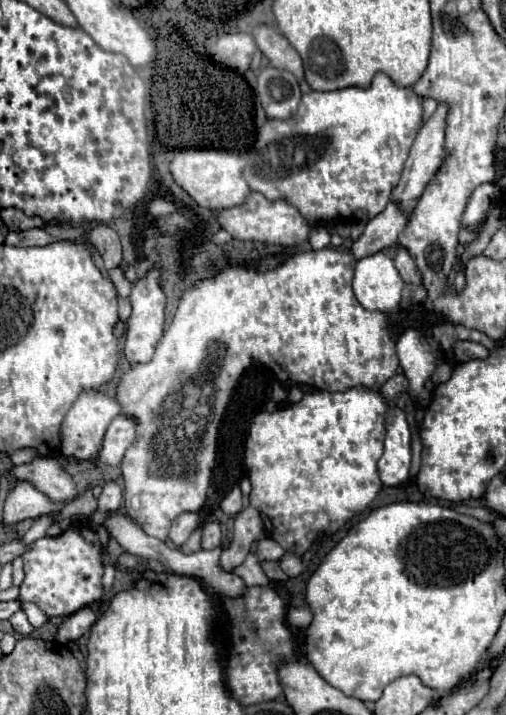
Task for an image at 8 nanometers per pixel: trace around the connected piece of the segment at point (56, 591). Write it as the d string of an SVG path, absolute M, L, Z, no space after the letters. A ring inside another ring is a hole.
M73 526L55 538L39 538L23 554L25 578L19 586L19 598L35 602L47 616L71 616L103 596L101 550L81 530L83 526Z

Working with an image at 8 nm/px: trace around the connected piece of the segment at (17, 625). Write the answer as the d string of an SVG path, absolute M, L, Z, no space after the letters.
M19 610L19 612L15 612L15 614L11 616L11 624L13 624L13 628L15 628L19 634L23 634L23 636L27 636L27 634L33 632L33 626L29 624L29 620L27 620L27 616L25 616L23 610Z

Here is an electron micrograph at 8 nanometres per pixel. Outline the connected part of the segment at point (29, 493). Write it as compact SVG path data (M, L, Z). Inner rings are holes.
M19 480L5 500L3 522L15 524L25 518L39 518L43 514L55 514L55 512L59 512L59 508L45 494L41 494L31 482Z

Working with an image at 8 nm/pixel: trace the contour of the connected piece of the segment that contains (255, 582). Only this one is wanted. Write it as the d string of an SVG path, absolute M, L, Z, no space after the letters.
M249 552L245 562L239 568L235 568L235 574L239 574L247 582L247 586L269 586L269 580L261 570L261 562L253 552Z

